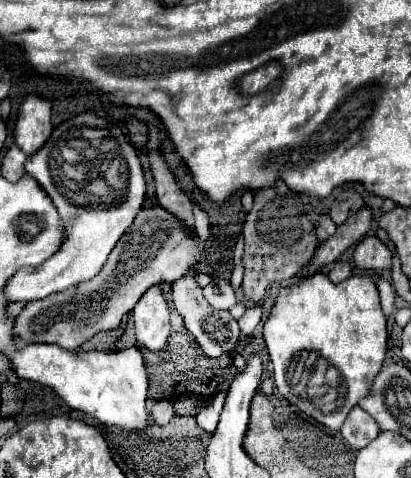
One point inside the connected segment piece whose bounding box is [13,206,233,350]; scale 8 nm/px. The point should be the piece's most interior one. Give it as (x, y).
(157, 248)

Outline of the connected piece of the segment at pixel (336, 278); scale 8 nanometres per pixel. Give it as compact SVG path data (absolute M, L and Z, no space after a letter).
M335 262L333 268L331 268L331 272L329 272L329 278L333 282L343 282L343 280L347 280L351 276L353 276L353 268L347 262Z

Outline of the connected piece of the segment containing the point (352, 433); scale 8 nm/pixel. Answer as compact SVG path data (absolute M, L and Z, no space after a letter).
M353 406L351 412L347 414L343 426L341 426L341 436L353 446L353 448L363 448L367 446L375 436L379 434L377 422L359 406Z

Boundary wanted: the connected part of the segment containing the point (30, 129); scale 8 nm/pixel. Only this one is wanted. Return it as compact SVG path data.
M27 94L15 122L15 144L31 156L45 144L51 130L51 102L37 94Z

